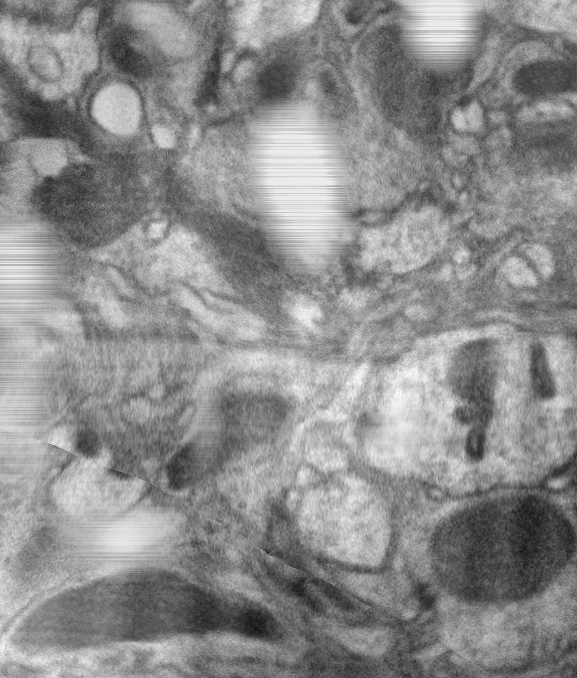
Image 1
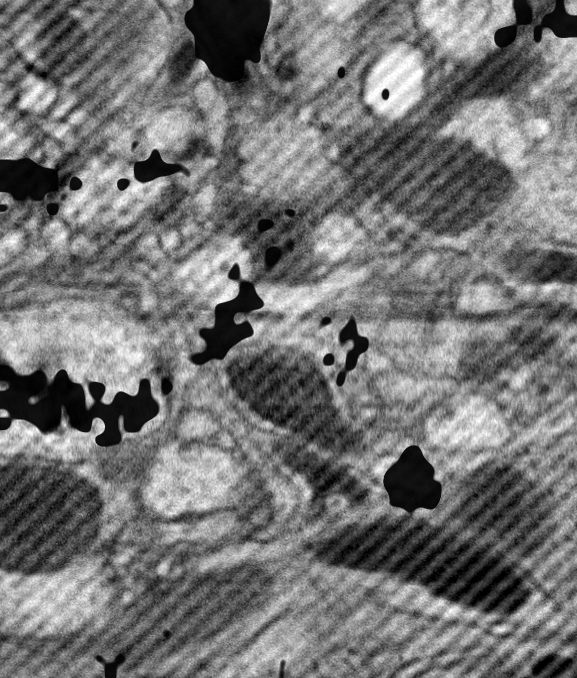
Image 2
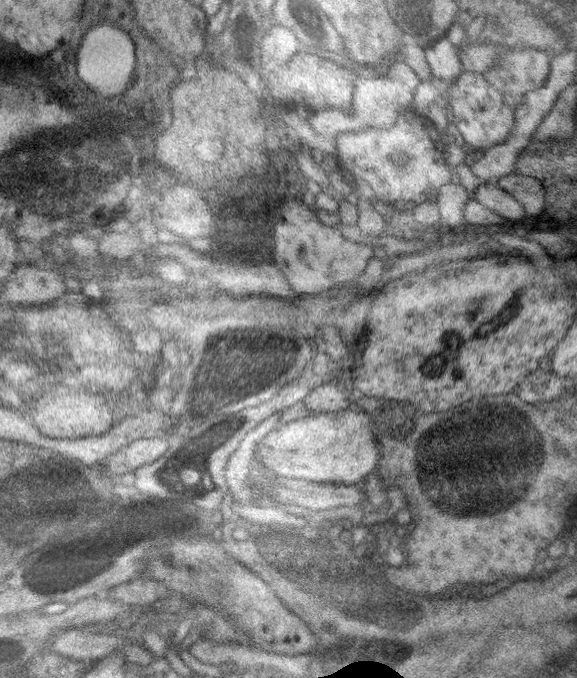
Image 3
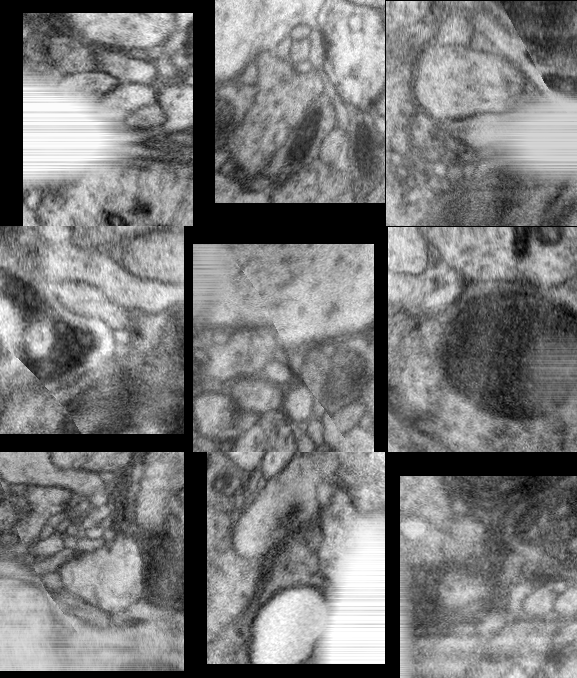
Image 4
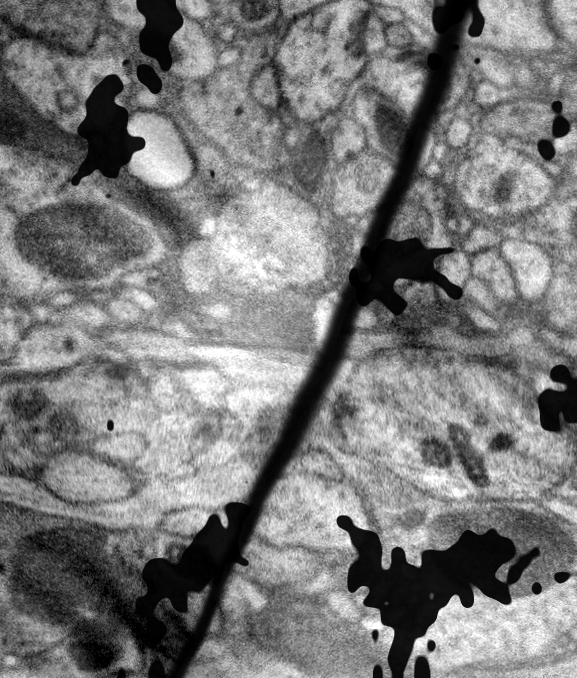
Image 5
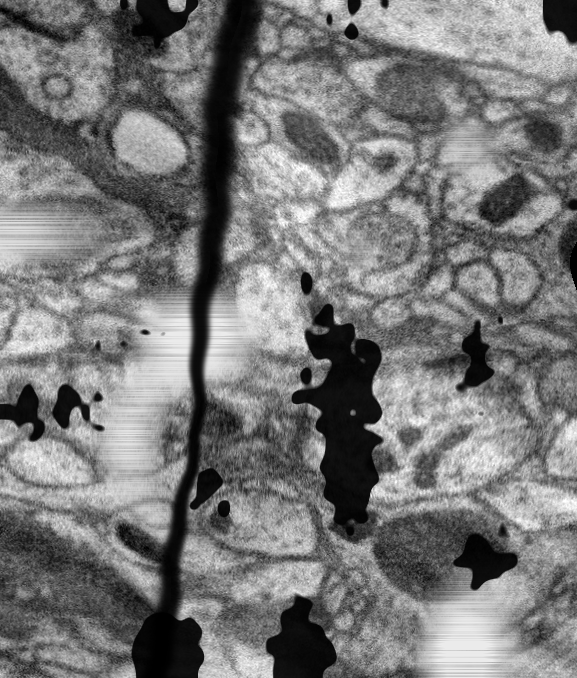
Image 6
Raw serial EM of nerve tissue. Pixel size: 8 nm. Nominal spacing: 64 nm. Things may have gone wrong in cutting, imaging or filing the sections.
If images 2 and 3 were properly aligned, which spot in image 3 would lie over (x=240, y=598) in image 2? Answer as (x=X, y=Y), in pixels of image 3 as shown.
(x=288, y=560)

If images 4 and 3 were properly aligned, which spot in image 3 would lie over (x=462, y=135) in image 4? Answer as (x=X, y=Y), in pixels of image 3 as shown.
(x=328, y=501)

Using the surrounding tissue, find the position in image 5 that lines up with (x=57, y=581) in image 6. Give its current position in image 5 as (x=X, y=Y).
(x=116, y=604)

